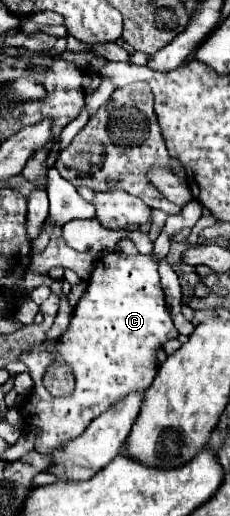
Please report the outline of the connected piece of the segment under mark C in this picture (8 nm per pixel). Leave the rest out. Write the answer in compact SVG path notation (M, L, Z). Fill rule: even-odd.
M105 253L95 263L89 287L73 311L69 329L59 337L55 353L39 345L21 355L21 361L29 367L29 375L35 381L33 391L21 407L25 423L41 429L35 449L41 455L53 453L77 439L89 423L117 403L121 395L133 389L147 389L157 373L155 351L177 335L179 331L173 325L159 283L157 261L143 253ZM55 363L67 365L75 377L75 391L71 397L51 397L43 387L43 375L47 367Z

